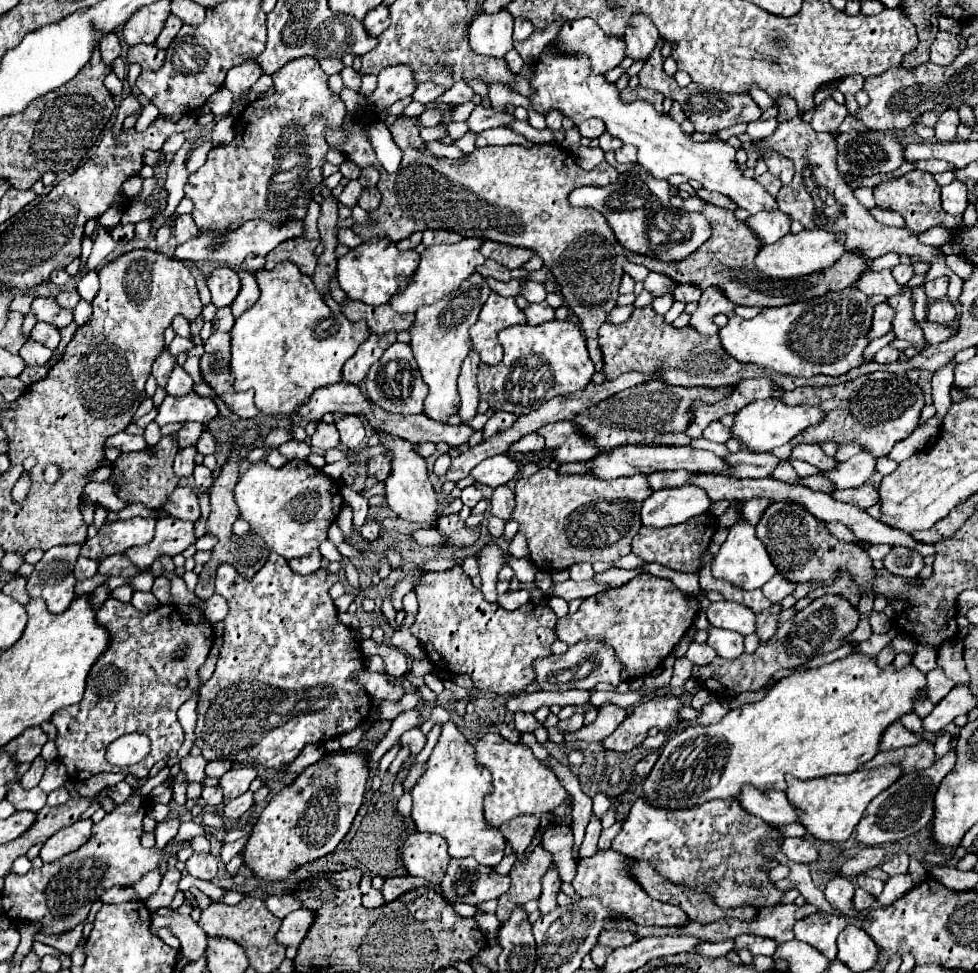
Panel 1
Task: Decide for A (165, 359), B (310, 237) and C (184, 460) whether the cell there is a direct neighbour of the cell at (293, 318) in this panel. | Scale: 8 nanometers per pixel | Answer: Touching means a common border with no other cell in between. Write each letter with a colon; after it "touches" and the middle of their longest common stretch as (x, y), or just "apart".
A: apart
B: touches (294, 263)
C: apart

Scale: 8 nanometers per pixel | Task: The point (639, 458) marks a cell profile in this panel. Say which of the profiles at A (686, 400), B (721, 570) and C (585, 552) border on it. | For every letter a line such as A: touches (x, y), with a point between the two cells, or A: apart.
A: touches (626, 444)
B: apart
C: touches (617, 477)

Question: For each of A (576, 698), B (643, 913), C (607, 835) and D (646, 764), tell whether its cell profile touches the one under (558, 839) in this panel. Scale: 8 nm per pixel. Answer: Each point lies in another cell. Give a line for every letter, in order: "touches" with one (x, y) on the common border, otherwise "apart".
A: apart
B: touches (575, 872)
C: apart
D: apart

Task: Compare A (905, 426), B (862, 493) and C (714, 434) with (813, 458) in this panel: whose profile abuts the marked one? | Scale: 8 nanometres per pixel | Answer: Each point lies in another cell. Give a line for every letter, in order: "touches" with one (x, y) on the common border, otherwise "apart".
A: touches (807, 443)
B: apart
C: apart

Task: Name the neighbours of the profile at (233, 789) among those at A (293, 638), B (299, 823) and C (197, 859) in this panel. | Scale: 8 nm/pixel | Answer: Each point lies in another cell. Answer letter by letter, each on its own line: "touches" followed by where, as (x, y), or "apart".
A: touches (244, 764)
B: apart
C: apart

